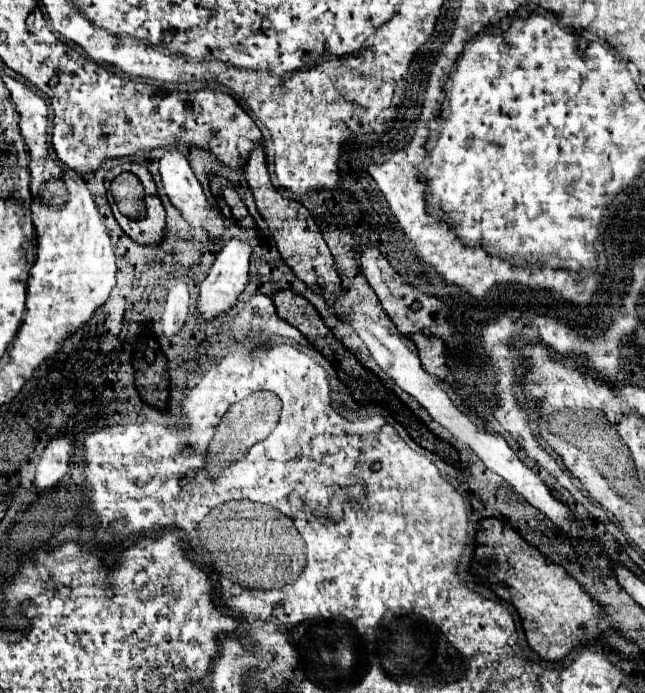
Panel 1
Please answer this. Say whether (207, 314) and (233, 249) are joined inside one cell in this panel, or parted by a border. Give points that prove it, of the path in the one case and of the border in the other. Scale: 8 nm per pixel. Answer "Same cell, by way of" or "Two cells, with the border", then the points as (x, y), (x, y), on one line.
Same cell, by way of (211, 301), (221, 284)

